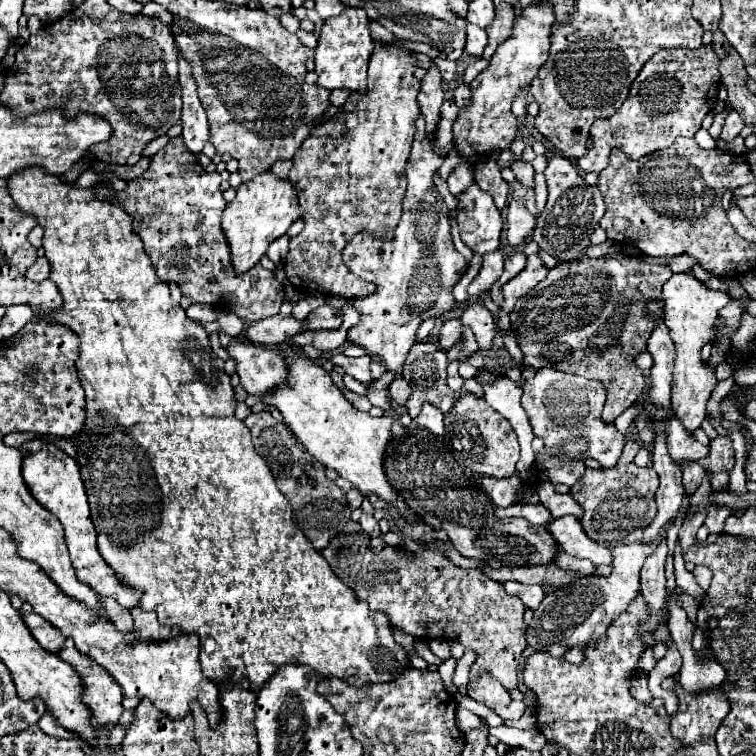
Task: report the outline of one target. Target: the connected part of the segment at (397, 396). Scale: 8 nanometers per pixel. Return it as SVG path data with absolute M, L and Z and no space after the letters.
M397 376L397 378L389 384L389 396L391 396L391 402L393 402L393 404L405 406L407 398L411 396L411 386L409 386L409 382L407 382L403 376Z

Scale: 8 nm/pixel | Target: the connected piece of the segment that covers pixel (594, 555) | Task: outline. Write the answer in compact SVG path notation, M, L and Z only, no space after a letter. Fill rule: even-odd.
M573 516L557 518L551 524L547 524L547 530L553 534L553 538L557 540L557 544L561 546L563 552L567 552L571 556L577 556L577 558L587 558L595 566L611 564L609 548L605 548L603 544L597 544L595 540L591 540L583 532L581 522L577 518L573 518Z

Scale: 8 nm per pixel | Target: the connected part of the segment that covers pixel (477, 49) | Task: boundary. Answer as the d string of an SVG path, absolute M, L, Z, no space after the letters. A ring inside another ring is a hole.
M467 22L467 44L465 44L465 52L471 54L471 56L481 58L485 46L487 46L487 34L485 34L485 30Z

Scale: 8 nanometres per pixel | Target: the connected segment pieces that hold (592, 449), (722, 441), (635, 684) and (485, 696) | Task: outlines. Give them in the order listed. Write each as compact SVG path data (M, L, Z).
M551 368L537 370L533 380L527 380L523 386L521 404L533 426L533 434L543 438L545 448L555 456L565 456L563 444L573 438L587 440L587 458L595 458L603 468L613 468L621 456L625 436L613 426L601 420L601 410L605 404L607 392L601 382L587 380L573 374L563 374Z
M717 436L709 442L709 456L699 462L705 470L711 470L713 490L729 484L729 472L735 464L735 450L729 436Z
M645 674L633 676L633 680L631 680L631 694L633 694L633 698L637 702L643 702L643 704L649 704L653 700L653 694L647 688L647 676Z
M481 674L477 682L467 684L467 696L489 706L489 708L495 708L497 704L509 704L511 702L509 692L503 688L501 682L491 678L491 674Z

